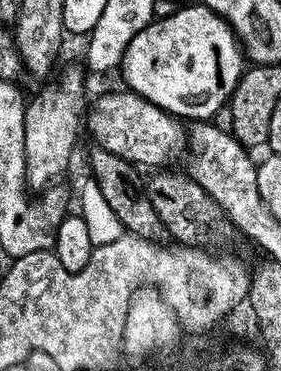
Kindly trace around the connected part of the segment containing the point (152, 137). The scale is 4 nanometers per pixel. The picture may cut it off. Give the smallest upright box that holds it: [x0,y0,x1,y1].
[84,90,188,166]

